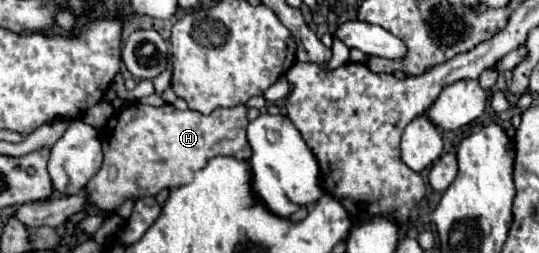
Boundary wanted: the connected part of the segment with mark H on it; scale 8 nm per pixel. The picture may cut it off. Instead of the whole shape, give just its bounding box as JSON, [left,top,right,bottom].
[84,104,252,214]

